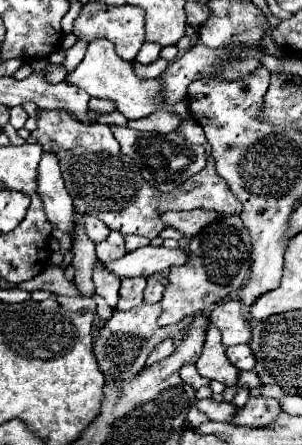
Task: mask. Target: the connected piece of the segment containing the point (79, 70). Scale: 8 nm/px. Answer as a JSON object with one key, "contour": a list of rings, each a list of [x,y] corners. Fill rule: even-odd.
{"contour":[[[95,39],[89,43],[87,47],[87,53],[83,57],[83,61],[71,71],[67,73],[65,77],[67,83],[73,83],[77,87],[81,87],[83,91],[87,91],[91,97],[97,97],[97,99],[109,99],[115,103],[117,111],[121,111],[127,119],[141,119],[141,117],[147,117],[149,113],[157,111],[157,109],[167,109],[167,111],[173,111],[177,115],[181,115],[183,119],[189,117],[189,107],[187,103],[177,103],[177,105],[167,105],[161,101],[159,97],[159,89],[161,89],[161,83],[159,79],[147,79],[147,81],[141,81],[135,77],[135,71],[133,71],[133,65],[129,61],[123,61],[117,53],[115,53],[115,47],[109,39]]]}

